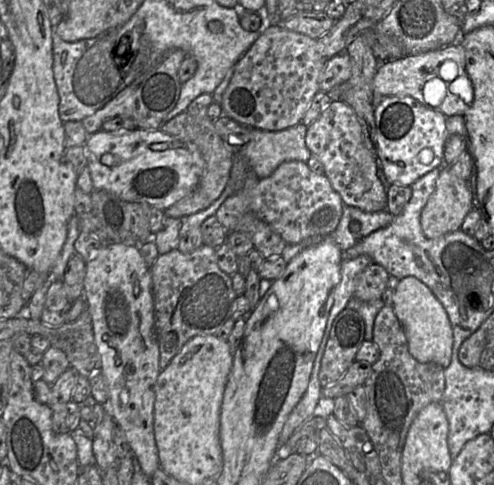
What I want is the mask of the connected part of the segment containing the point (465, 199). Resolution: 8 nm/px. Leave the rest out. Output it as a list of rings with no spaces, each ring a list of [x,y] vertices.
[[[444,166],[435,190],[422,210],[422,231],[427,238],[457,231],[473,208],[470,179],[459,178],[451,171],[451,166]]]

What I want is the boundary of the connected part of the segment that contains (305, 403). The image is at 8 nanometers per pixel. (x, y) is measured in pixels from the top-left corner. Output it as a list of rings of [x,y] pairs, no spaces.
[[[330,333],[323,334],[307,390],[291,411],[283,426],[279,437],[279,446],[277,448],[277,457],[279,459],[284,459],[295,452],[295,449],[288,447],[286,442],[300,425],[314,416],[315,407],[322,396],[322,386],[319,382],[318,375],[329,334]]]

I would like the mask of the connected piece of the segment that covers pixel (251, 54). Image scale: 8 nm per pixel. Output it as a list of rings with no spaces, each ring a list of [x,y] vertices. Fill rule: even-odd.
[[[283,24],[270,25],[234,66],[220,103],[221,116],[268,131],[301,123],[314,95],[320,91],[319,76],[326,62],[319,38],[288,30]]]

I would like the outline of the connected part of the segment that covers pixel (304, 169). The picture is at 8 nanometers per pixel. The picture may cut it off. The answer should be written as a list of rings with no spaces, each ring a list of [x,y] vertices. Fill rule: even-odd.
[[[291,160],[281,163],[270,176],[258,179],[253,187],[242,187],[234,192],[220,205],[215,216],[228,232],[232,232],[245,213],[254,212],[287,244],[297,244],[305,239],[331,236],[344,206],[325,174],[313,172],[306,162]]]

